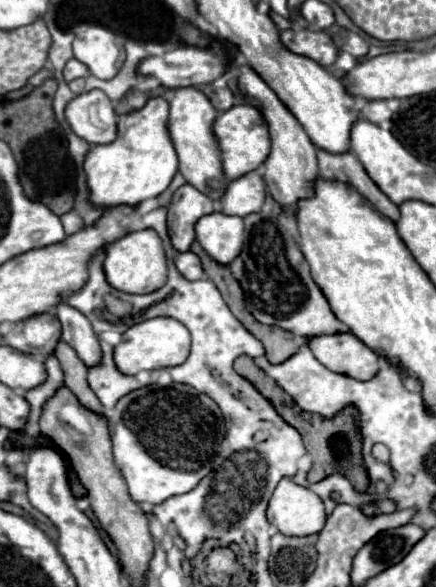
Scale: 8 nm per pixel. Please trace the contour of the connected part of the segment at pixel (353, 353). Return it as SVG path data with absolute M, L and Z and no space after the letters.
M352 333L318 335L308 339L314 357L334 373L342 373L360 381L370 379L378 367L378 355Z

